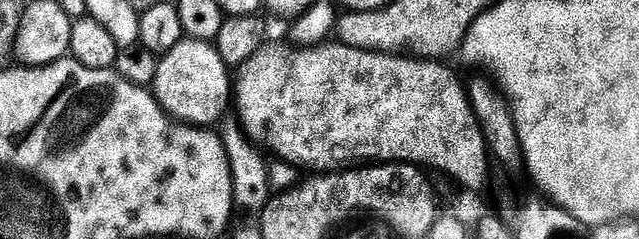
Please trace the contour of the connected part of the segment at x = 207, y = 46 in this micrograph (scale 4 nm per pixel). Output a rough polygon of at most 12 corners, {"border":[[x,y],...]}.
{"border":[[183,37],[152,93],[171,118],[213,127],[232,106],[217,45]]}

